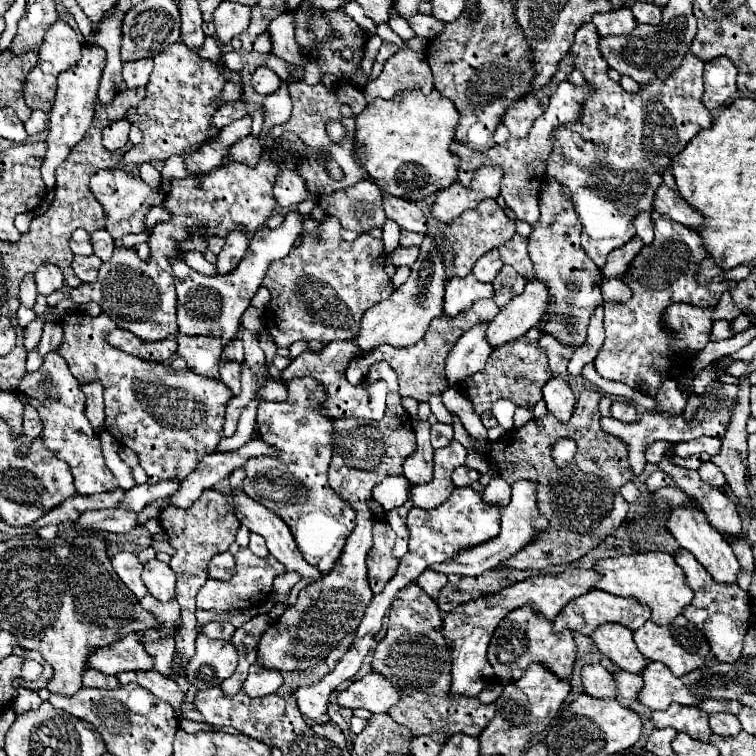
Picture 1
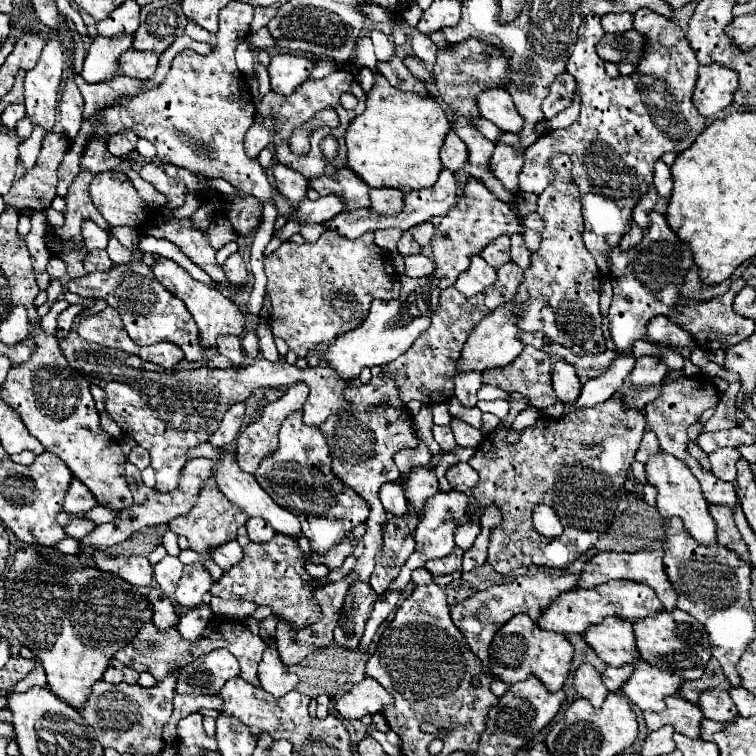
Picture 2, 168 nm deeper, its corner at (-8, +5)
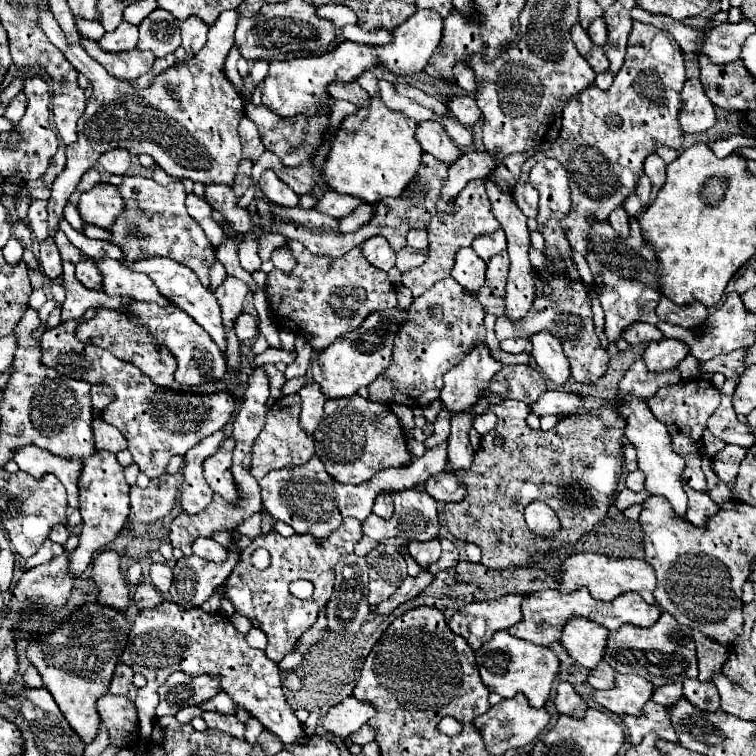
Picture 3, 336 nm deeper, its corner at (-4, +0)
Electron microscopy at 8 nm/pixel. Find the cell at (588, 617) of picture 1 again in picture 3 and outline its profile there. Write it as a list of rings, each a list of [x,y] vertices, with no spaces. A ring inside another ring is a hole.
[[[586,587],[576,593],[568,593],[568,595],[564,595],[560,591],[552,591],[552,589],[532,593],[532,595],[528,595],[528,599],[524,599],[522,611],[524,611],[522,621],[516,627],[510,627],[508,633],[518,639],[532,641],[536,645],[550,645],[554,641],[560,641],[562,629],[568,623],[568,619],[572,619],[572,617],[584,617],[584,619],[590,619],[590,621],[606,627],[608,631],[618,631],[618,627],[622,627],[624,623],[632,623],[638,627],[650,627],[658,621],[660,613],[662,613],[658,605],[648,605],[638,593],[624,593],[612,601],[598,601],[590,595],[590,591]]]

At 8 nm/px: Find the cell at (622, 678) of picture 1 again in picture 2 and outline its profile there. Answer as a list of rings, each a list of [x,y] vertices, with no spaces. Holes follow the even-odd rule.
[[[608,666],[604,672],[602,672],[602,682],[604,686],[610,690],[610,692],[618,692],[620,686],[628,680],[628,676],[632,674],[634,666],[620,666],[620,668],[614,668],[614,666]]]

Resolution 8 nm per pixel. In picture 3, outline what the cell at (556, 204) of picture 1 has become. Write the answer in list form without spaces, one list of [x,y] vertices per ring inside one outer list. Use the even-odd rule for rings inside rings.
[[[542,159],[532,167],[530,183],[540,193],[536,219],[538,219],[538,231],[546,239],[546,247],[544,247],[546,267],[542,271],[534,271],[536,297],[532,301],[530,311],[518,321],[510,321],[508,315],[500,315],[496,319],[494,331],[500,341],[508,337],[532,337],[540,331],[550,331],[562,343],[562,349],[570,361],[572,377],[582,383],[594,383],[598,377],[604,375],[610,355],[606,353],[606,349],[600,347],[600,339],[594,333],[590,297],[572,259],[572,247],[568,243],[568,237],[560,225],[572,205],[568,173],[558,159]]]

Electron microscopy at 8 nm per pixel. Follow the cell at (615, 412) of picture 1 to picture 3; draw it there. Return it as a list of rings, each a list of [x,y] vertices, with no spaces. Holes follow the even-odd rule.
[[[676,339],[650,343],[642,355],[648,371],[672,371],[688,355],[688,347]]]

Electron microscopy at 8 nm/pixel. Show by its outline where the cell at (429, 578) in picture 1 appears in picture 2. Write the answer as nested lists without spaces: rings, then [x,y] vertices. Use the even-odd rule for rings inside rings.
[[[454,548],[452,554],[444,556],[444,558],[438,558],[438,560],[428,560],[426,562],[426,568],[430,570],[432,576],[444,576],[444,574],[450,574],[454,570],[460,570],[462,568],[462,550],[460,548]]]

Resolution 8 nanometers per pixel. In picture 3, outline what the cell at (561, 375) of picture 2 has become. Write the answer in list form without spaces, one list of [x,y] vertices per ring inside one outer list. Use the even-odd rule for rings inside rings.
[[[550,333],[532,335],[532,357],[544,375],[556,385],[566,385],[570,379],[570,365],[560,347],[560,341]]]

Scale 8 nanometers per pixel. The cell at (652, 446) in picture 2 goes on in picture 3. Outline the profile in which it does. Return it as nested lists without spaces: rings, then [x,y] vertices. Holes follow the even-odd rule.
[[[626,443],[624,447],[624,465],[628,471],[636,471],[638,463],[636,463],[636,449],[632,447],[632,443]]]

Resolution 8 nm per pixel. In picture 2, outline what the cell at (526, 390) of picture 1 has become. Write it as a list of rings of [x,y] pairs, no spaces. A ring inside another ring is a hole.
[[[524,346],[520,356],[512,364],[486,370],[482,378],[484,384],[496,386],[504,392],[524,394],[534,408],[544,410],[558,402],[550,380],[550,366],[552,360],[546,352],[536,350],[534,346]]]

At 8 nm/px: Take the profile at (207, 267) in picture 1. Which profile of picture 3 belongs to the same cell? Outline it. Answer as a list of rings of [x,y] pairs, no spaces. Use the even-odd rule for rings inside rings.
[[[124,177],[120,185],[126,211],[116,219],[112,231],[112,241],[122,247],[124,259],[144,259],[144,257],[170,257],[200,277],[204,287],[210,285],[208,267],[216,261],[216,251],[206,239],[202,227],[188,215],[184,199],[186,191],[180,181],[166,187],[158,185],[154,179],[146,177]]]

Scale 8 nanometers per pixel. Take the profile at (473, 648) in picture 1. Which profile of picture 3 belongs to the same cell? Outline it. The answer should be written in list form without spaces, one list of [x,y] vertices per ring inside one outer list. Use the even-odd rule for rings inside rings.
[[[514,593],[494,601],[468,603],[454,613],[454,617],[448,621],[448,627],[456,635],[462,635],[468,645],[478,651],[496,631],[508,629],[522,621],[524,599],[524,593]]]

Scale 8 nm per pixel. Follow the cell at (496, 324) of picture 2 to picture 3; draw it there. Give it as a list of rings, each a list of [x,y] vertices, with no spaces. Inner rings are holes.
[[[484,341],[444,375],[444,389],[440,393],[442,403],[450,413],[464,411],[478,401],[480,391],[488,387],[488,381],[504,367],[490,355],[490,349]]]

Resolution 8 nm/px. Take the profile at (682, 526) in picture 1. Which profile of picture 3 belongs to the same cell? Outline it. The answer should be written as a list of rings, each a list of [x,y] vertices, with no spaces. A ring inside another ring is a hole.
[[[626,397],[622,403],[622,415],[626,417],[628,425],[626,425],[626,437],[628,441],[636,447],[638,451],[638,469],[646,475],[644,481],[644,489],[650,495],[662,495],[664,499],[670,501],[674,513],[678,517],[686,517],[688,511],[688,497],[686,491],[682,487],[682,471],[684,471],[684,459],[680,459],[680,455],[676,455],[672,451],[672,443],[668,439],[668,431],[664,427],[664,423],[660,423],[650,407],[636,399],[636,397]]]

